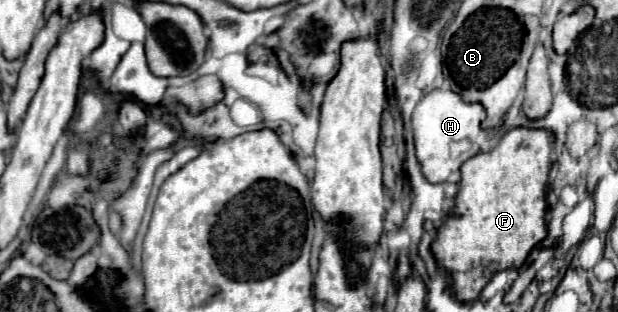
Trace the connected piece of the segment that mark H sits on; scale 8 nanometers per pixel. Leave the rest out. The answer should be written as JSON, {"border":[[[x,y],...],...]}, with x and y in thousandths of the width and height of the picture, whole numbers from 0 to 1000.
{"border":[[[704,282],[678,321],[668,353],[668,429],[675,506],[694,583],[723,583],[759,506],[801,474],[807,446],[803,446],[798,426],[814,429],[819,410],[811,401],[801,413],[783,413],[778,404],[782,378],[785,346],[778,346],[778,333],[759,333],[746,321],[746,308],[739,308],[739,295],[733,288]]]}

